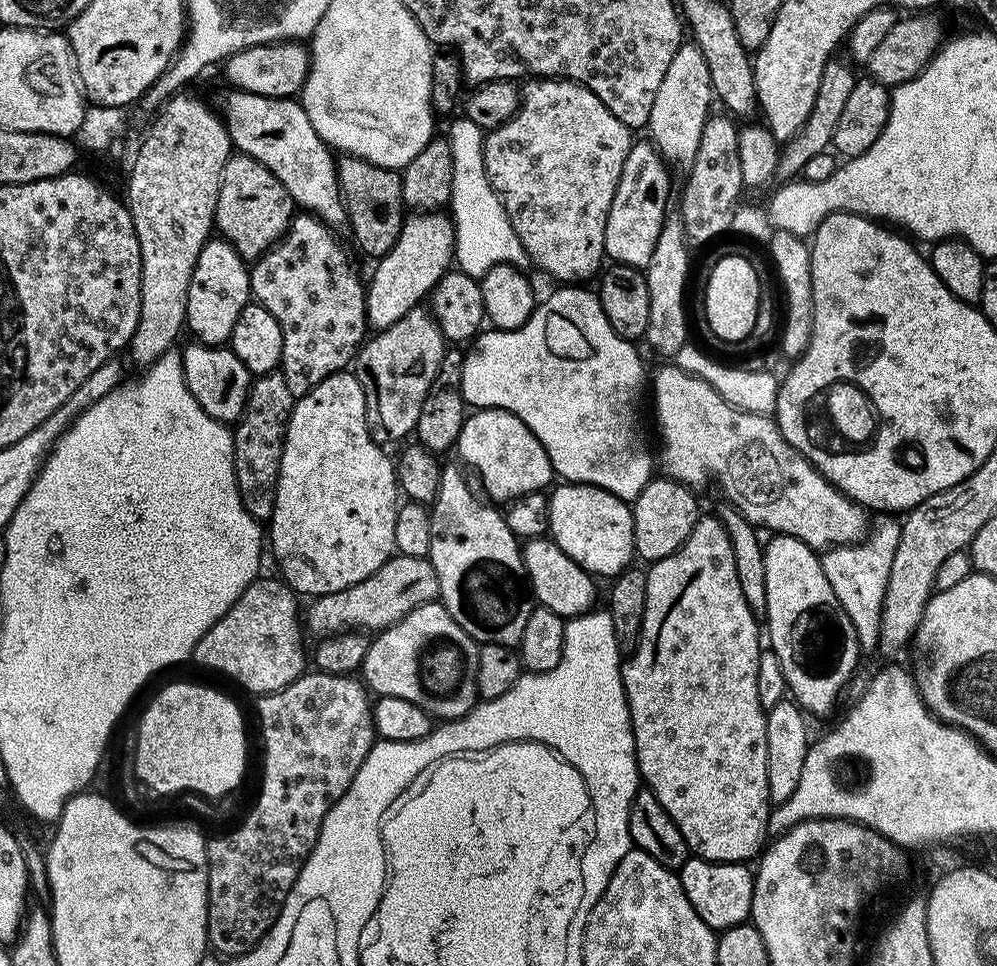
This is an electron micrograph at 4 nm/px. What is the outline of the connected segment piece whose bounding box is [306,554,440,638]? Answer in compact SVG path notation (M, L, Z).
M393 554L377 572L370 574L370 578L341 592L325 591L323 595L306 608L306 628L316 638L338 636L341 632L357 630L379 634L410 614L410 610L439 601L440 587L431 560L423 556Z

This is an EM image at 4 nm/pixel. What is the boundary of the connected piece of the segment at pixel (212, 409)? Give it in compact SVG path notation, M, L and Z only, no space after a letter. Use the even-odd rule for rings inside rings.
M192 342L188 349L183 349L182 355L186 386L198 406L202 406L202 410L206 410L210 418L220 421L221 424L235 425L244 413L254 373L242 366L238 354L234 354L228 346Z

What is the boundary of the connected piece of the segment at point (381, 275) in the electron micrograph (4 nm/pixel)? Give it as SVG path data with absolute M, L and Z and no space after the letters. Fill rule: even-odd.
M441 211L416 212L409 215L400 231L398 241L385 256L375 261L372 281L366 284L364 310L369 329L389 328L417 307L436 287L453 265L455 234L449 215Z

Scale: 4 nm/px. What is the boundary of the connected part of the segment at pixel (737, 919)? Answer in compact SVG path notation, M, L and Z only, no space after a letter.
M689 858L678 870L682 890L690 898L690 906L714 930L723 930L730 926L745 923L752 915L752 899L756 877L747 863L719 864L713 860Z

